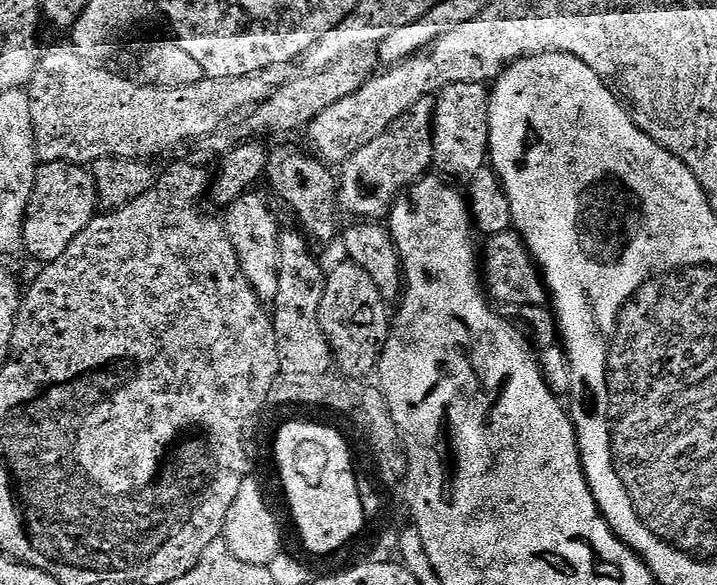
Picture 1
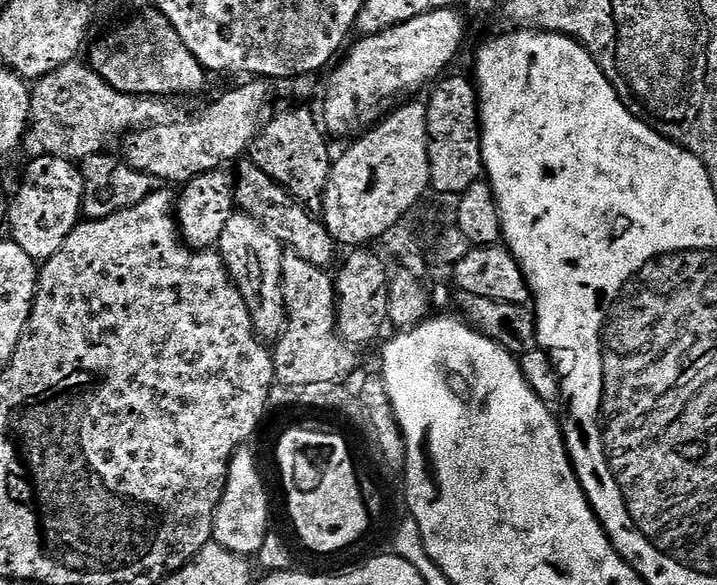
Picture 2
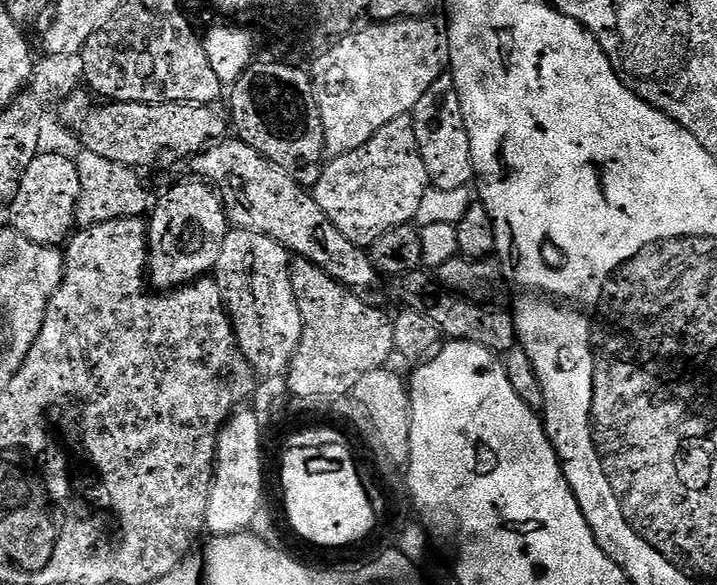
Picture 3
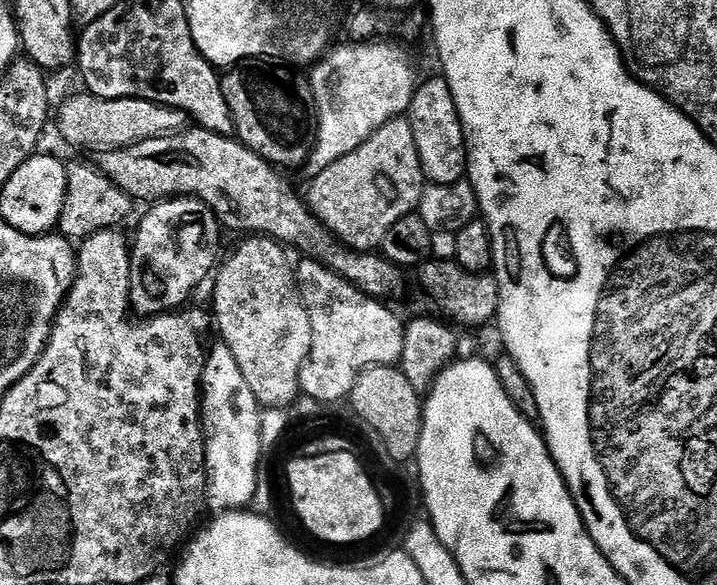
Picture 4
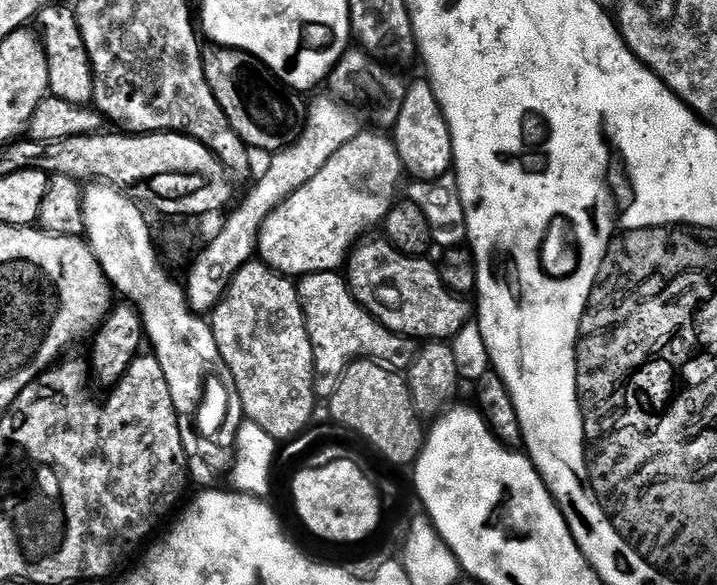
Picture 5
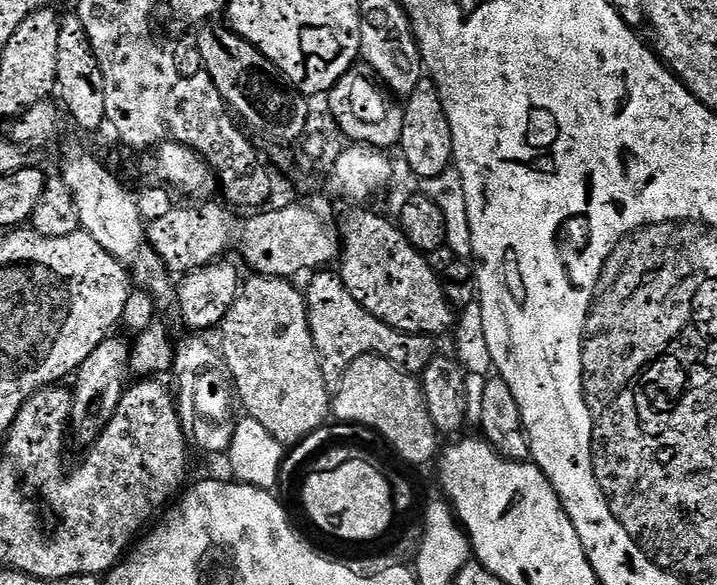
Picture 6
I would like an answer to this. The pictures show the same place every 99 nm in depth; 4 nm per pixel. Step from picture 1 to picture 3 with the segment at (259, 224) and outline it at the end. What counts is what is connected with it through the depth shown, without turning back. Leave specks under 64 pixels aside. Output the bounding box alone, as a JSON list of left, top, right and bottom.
[214,228,304,378]

